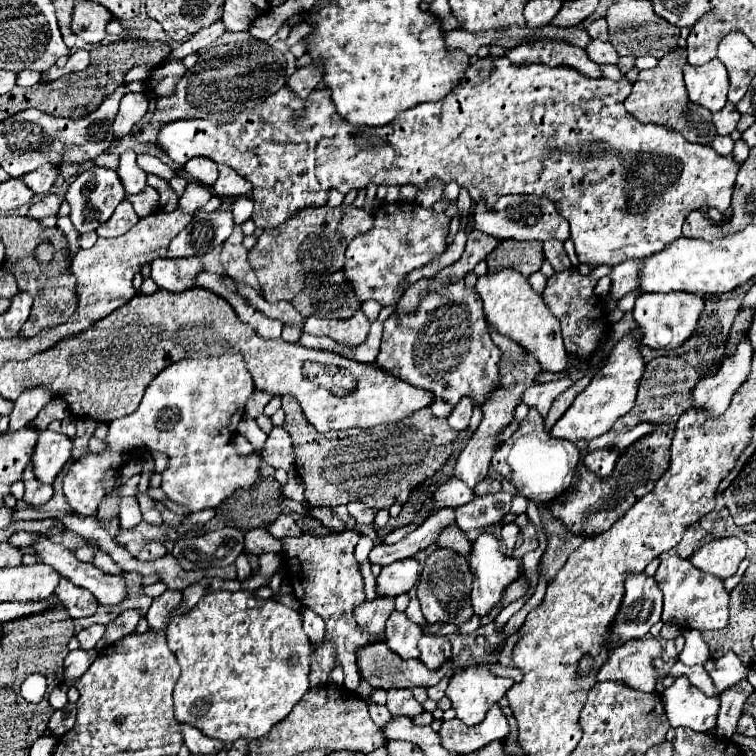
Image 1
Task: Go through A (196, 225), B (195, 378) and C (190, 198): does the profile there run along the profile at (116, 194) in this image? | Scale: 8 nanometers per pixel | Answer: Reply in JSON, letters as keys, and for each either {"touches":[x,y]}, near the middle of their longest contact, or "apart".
{"A":"apart","B":"apart","C":"apart"}

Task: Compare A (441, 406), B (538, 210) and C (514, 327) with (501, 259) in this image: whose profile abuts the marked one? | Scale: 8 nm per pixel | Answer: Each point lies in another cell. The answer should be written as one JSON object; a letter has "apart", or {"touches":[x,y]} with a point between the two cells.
{"A":"apart","B":{"touches":[521,240]},"C":{"touches":[512,268]}}

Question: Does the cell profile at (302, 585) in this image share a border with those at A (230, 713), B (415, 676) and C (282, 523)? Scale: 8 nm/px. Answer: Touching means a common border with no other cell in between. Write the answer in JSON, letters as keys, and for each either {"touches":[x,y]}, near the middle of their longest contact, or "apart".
{"A":{"touches":[311,666]},"B":{"touches":[356,659]},"C":{"touches":[292,536]}}

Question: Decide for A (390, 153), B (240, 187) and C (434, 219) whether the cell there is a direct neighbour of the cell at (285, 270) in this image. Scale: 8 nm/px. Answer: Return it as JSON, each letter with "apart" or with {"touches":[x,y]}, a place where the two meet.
{"A":{"touches":[294,214]},"B":"apart","C":{"touches":[355,238]}}

